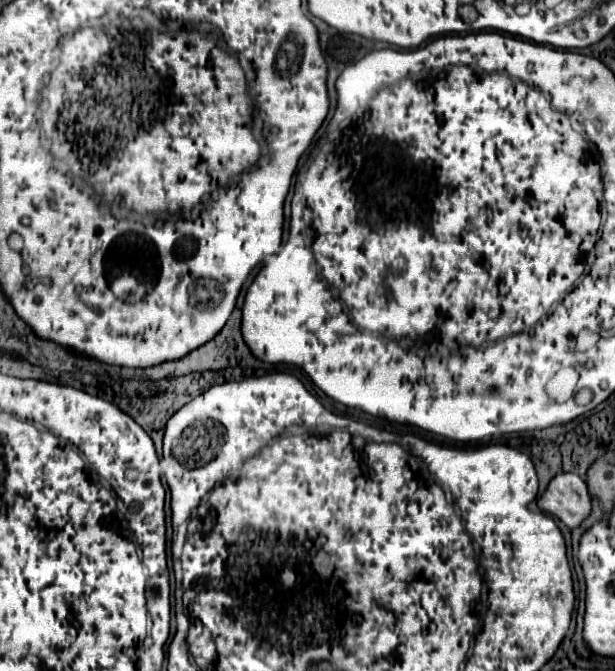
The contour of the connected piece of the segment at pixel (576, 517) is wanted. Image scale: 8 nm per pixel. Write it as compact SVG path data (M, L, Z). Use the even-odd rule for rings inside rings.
M558 473L538 499L540 511L558 517L566 527L580 525L590 513L590 493L582 477Z

